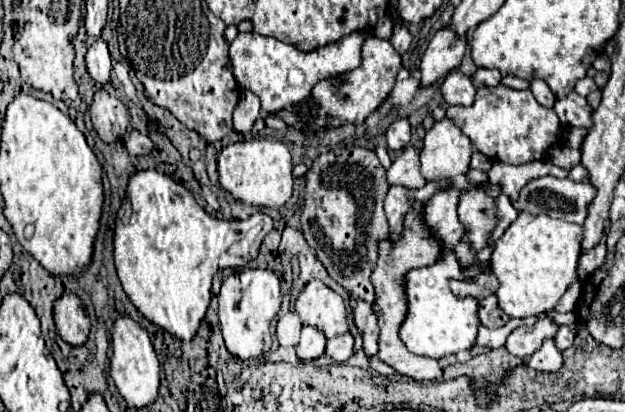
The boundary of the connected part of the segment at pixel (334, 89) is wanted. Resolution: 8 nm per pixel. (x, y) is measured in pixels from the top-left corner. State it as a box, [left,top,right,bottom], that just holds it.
[307,35,401,133]

